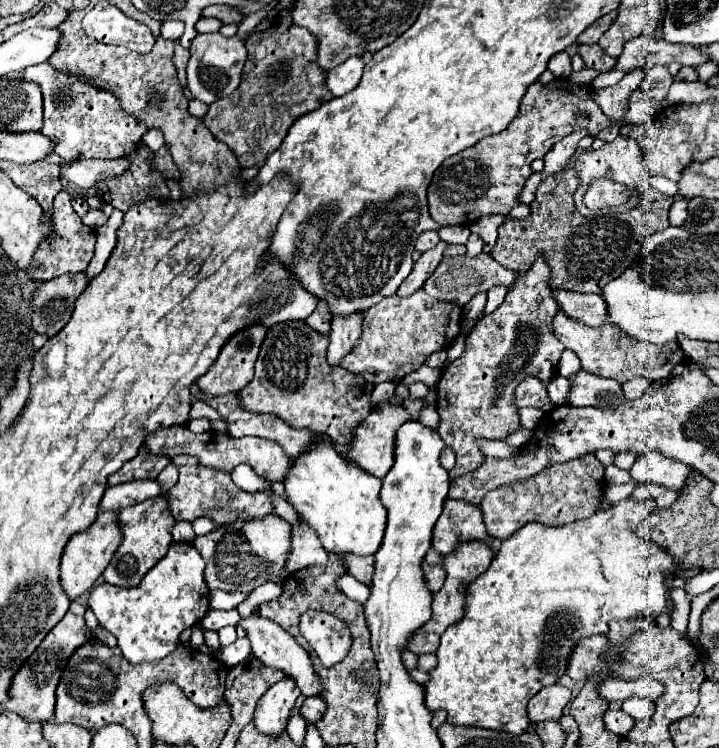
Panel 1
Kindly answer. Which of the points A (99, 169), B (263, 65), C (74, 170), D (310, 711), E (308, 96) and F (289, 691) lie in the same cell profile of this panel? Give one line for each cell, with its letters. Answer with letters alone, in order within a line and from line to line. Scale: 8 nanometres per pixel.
A C
B E
D
F

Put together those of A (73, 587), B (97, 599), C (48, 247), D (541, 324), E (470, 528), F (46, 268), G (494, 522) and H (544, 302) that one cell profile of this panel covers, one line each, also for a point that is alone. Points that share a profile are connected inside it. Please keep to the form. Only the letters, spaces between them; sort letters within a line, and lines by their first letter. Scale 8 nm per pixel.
A
B
C F
D H
E
G

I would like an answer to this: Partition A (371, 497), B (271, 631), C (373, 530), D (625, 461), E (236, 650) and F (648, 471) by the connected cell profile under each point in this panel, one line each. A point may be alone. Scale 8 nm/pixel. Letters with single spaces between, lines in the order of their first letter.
A C
B
D
E
F

